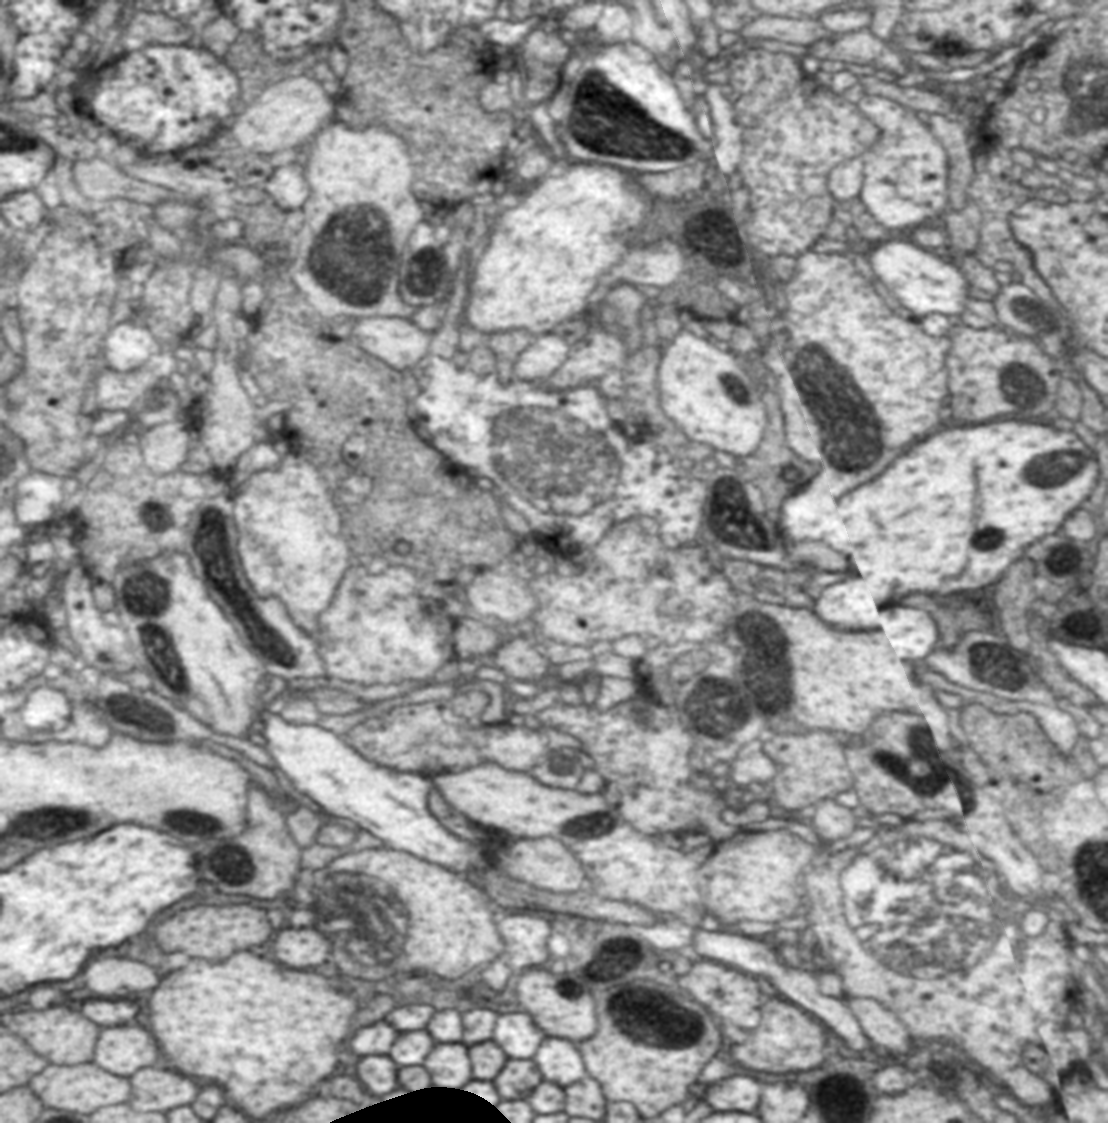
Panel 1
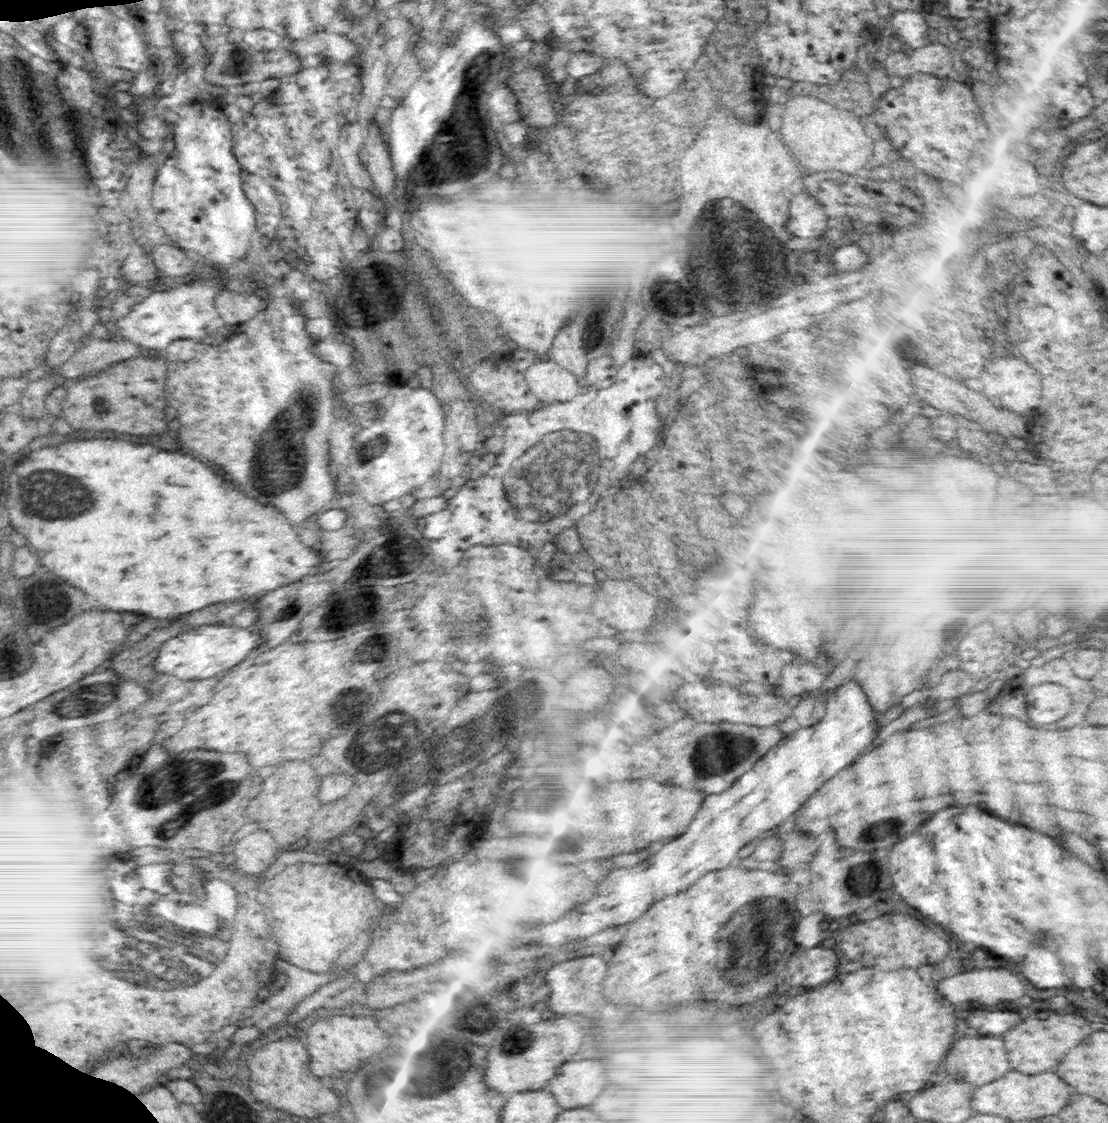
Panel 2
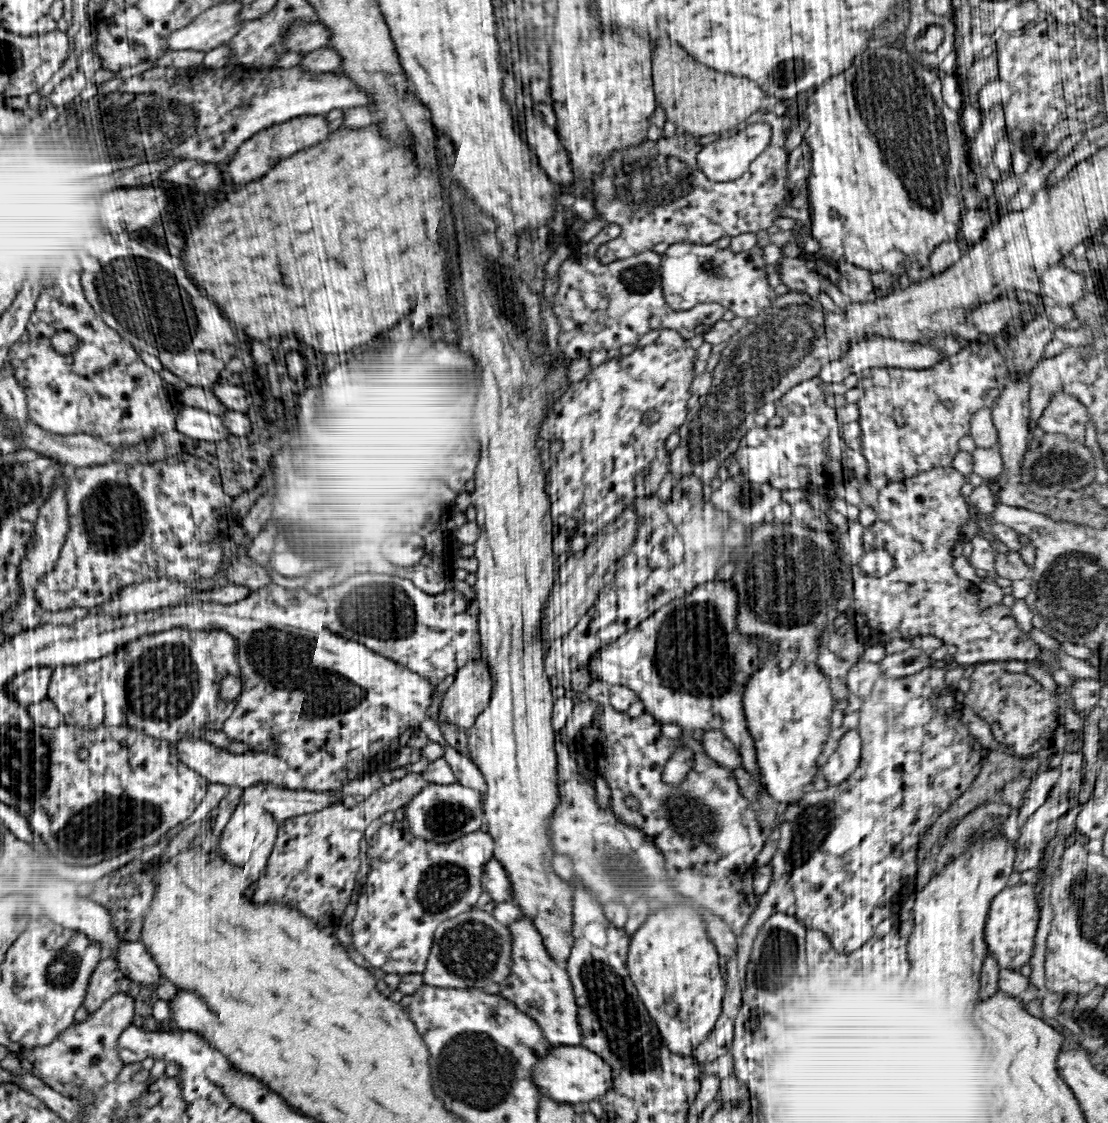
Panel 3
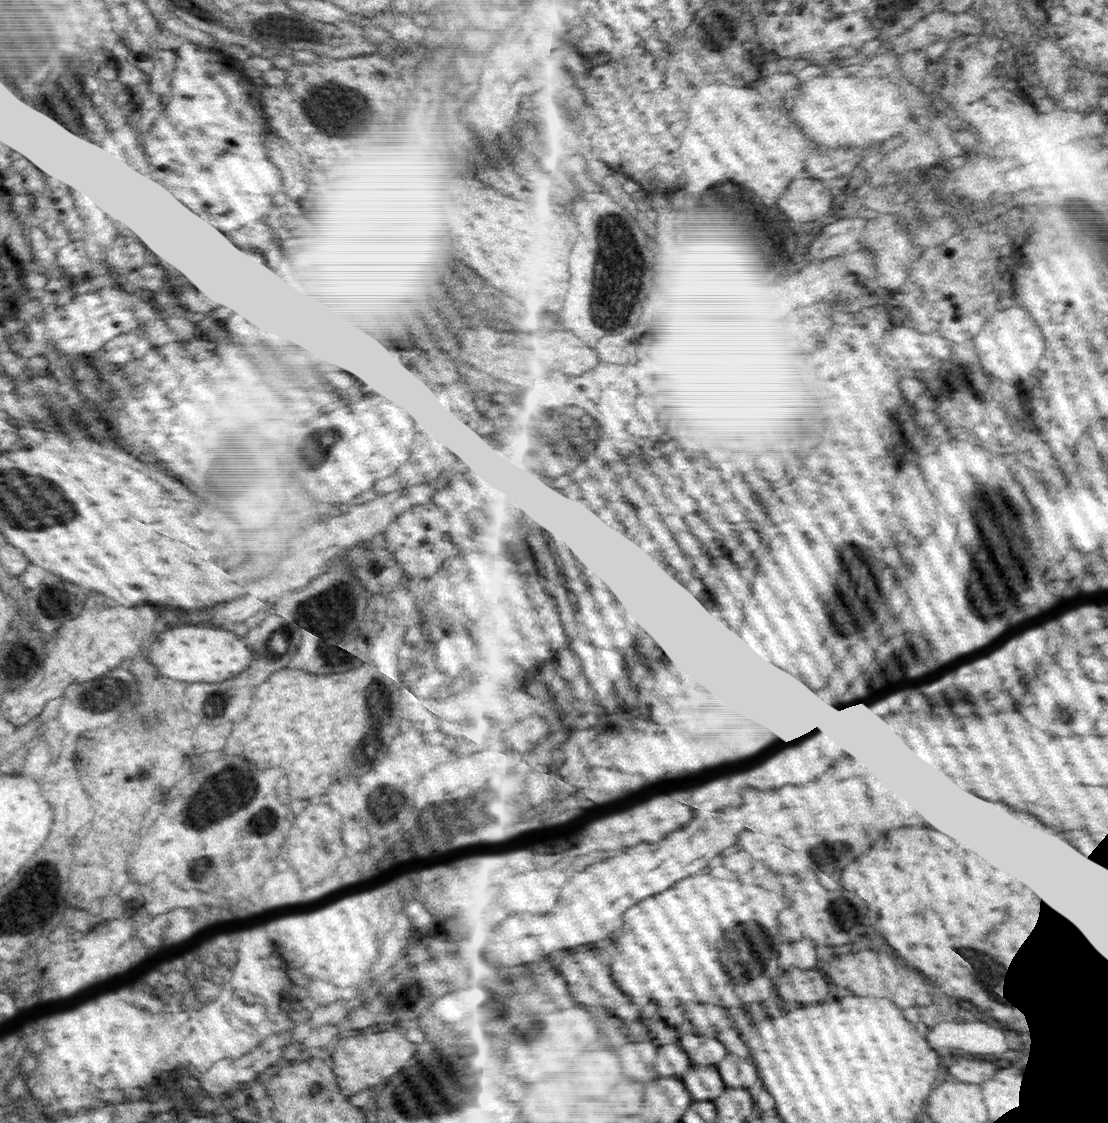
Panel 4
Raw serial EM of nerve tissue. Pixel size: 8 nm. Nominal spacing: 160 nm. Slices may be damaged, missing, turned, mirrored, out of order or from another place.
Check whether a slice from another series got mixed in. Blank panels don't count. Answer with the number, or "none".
3

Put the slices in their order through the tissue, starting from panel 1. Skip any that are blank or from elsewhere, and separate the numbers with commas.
1, 2, 4

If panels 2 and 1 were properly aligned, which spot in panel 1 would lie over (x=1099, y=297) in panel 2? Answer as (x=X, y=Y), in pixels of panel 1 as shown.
(x=19, y=268)

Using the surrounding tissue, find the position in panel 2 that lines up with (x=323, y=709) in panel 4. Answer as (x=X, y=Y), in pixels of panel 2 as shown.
(x=315, y=675)

